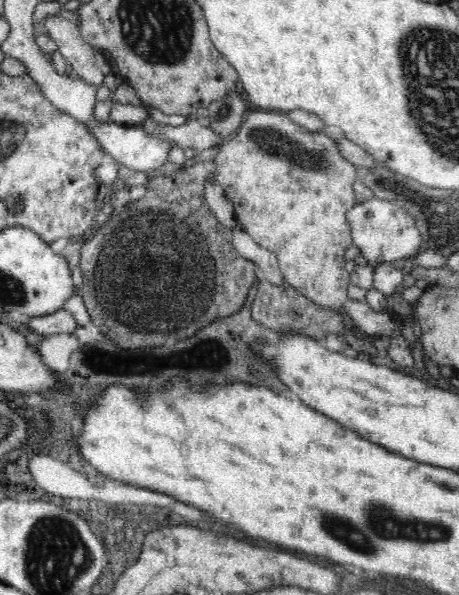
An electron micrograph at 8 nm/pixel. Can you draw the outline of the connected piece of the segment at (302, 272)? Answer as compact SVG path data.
M258 109L249 113L246 118L243 118L243 122L240 123L238 130L227 138L226 142L221 144L219 152L214 157L214 162L216 163L218 183L223 187L226 197L230 200L232 212L238 222L238 227L247 231L247 234L251 235L257 244L275 253L284 280L289 282L292 288L299 290L301 294L322 307L331 307L335 311L340 310L348 299L347 286L349 286L349 281L351 281L350 273L345 269L345 252L351 246L351 236L348 236L348 226L346 226L344 216L345 212L349 210L348 208L356 204L355 193L352 192L356 174L355 164L347 161L347 156L341 155L335 139L329 138L322 130L307 130L300 124L293 122L293 119L289 118L289 115L285 116L285 114L272 113L271 110Z

